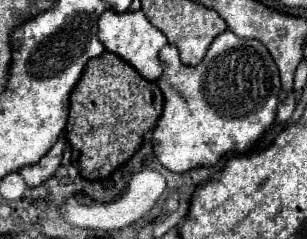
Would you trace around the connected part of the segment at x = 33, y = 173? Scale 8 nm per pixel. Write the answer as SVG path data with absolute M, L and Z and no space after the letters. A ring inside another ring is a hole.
M58 140L36 164L32 166L24 166L20 170L20 174L24 176L28 186L38 186L44 180L48 180L50 176L54 176L54 172L58 170L60 162L62 162L62 152L64 152L64 142Z

